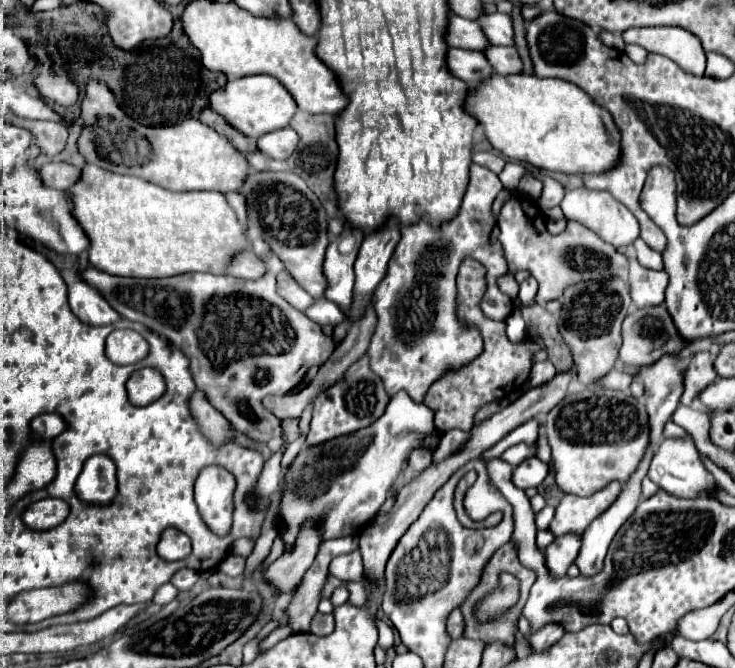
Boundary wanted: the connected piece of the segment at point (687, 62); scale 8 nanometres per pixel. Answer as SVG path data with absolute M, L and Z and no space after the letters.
M641 27L623 33L625 43L637 43L651 53L661 53L681 65L687 73L703 75L705 55L701 41L687 29L679 27Z

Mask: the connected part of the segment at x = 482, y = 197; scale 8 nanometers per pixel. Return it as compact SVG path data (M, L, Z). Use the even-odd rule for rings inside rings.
M473 163L471 171L469 171L469 185L467 185L463 203L459 207L459 213L453 217L453 221L449 221L447 225L441 225L441 227L433 227L433 225L429 225L427 217L423 217L415 225L403 227L401 241L395 247L395 253L387 267L387 273L375 289L375 309L379 315L379 323L377 323L377 329L371 337L371 345L367 351L371 357L371 369L385 381L385 389L389 395L395 395L397 391L405 389L413 401L423 401L429 387L437 379L441 379L449 369L451 371L461 369L463 365L467 365L469 361L479 357L479 353L483 353L483 337L481 337L479 329L465 329L463 323L457 319L457 283L455 283L455 279L457 279L459 265L465 257L479 259L489 269L489 285L487 285L487 292L480 303L483 314L493 321L505 321L513 313L513 309L515 309L513 301L505 293L501 293L501 289L497 285L497 279L507 273L503 247L498 239L500 230L497 217L493 215L493 209L491 209L493 201L501 189L503 189L503 185L493 171Z

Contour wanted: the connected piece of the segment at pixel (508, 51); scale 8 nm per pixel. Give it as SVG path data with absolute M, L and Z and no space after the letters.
M489 47L485 51L489 63L497 75L519 75L523 71L523 61L515 47Z

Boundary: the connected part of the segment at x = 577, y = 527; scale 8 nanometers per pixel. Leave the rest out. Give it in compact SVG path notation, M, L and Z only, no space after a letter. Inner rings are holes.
M613 481L591 497L565 495L561 499L561 505L557 507L555 519L551 521L549 529L553 531L553 535L565 535L565 533L581 535L593 519L597 519L605 509L611 507L611 503L619 497L619 493L621 485Z

